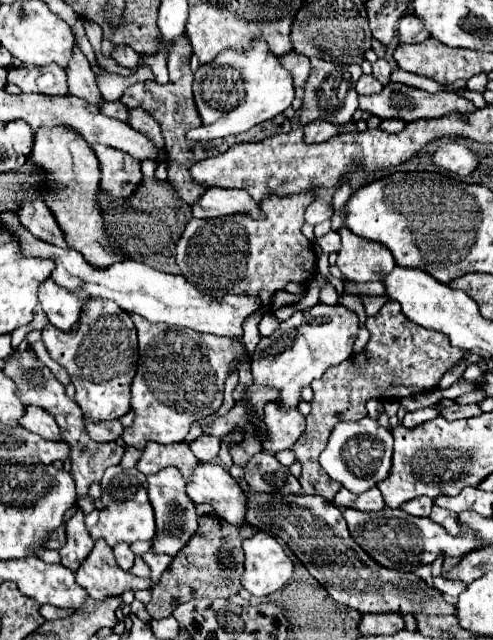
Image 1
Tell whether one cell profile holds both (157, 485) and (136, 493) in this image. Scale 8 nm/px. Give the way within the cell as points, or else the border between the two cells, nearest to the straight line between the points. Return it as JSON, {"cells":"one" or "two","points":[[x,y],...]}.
{"cells":"two","points":[[147,476],[148,497],[150,503],[152,504],[156,520],[156,536],[153,538],[153,540]]}

